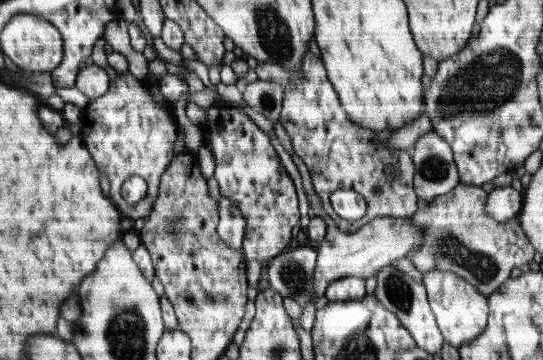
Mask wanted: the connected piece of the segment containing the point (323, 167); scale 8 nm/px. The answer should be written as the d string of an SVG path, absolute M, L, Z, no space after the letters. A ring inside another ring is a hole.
M309 51L306 53L302 70L305 76L275 64L259 63L256 73L259 80L279 83L283 87L279 123L291 137L293 152L307 165L313 188L336 227L341 232L351 234L377 216L411 218L418 209L419 198L414 191L411 151L391 149L387 146L387 141L371 139L369 137L373 137L374 131L369 132L349 120L348 112L328 78L324 62L315 54ZM336 190L354 190L363 195L367 203L365 216L353 222L341 218L330 206L330 194Z

